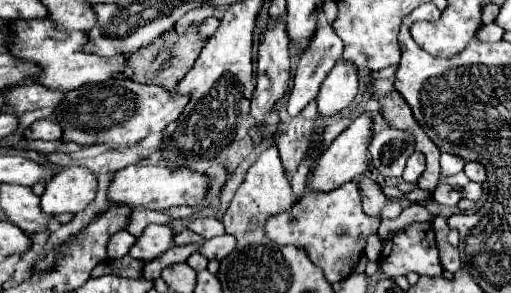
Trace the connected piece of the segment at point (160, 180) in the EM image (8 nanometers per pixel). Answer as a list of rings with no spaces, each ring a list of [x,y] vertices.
[[[127,166],[121,170],[119,176],[111,180],[109,186],[109,200],[115,204],[127,204],[131,208],[145,206],[151,210],[167,210],[171,206],[199,206],[201,200],[205,200],[205,194],[209,190],[209,176],[201,174],[191,168],[177,168],[171,170],[167,166]]]

